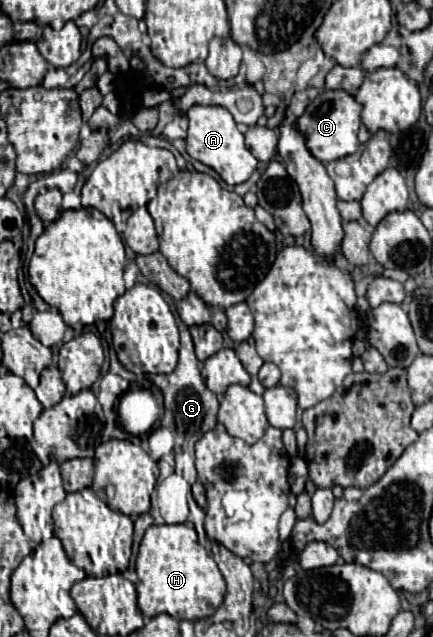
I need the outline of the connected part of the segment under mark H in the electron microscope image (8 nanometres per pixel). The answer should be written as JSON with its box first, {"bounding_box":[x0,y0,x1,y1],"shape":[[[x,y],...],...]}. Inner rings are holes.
{"bounding_box":[136,524,226,620],"shape":[[[162,524],[146,530],[136,556],[138,608],[144,616],[166,612],[176,620],[200,620],[220,608],[226,592],[224,576],[214,558],[196,540],[198,536],[192,524]]]}

